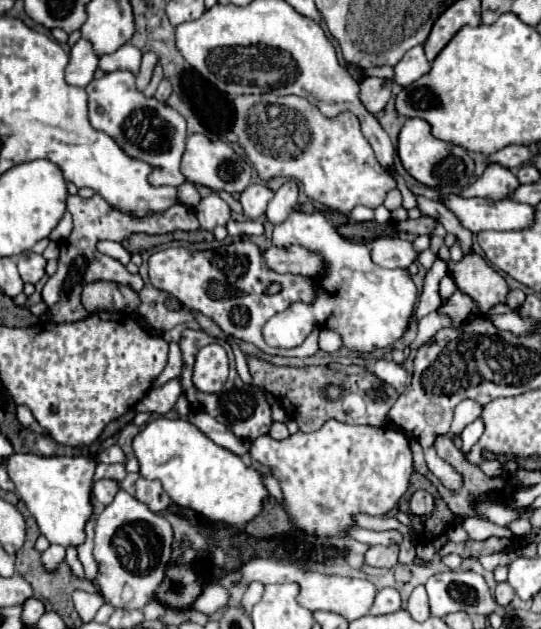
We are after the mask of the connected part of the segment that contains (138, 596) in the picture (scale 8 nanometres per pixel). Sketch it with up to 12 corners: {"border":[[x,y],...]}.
{"border":[[121,489],[99,513],[93,557],[115,609],[155,601],[169,521]]}

